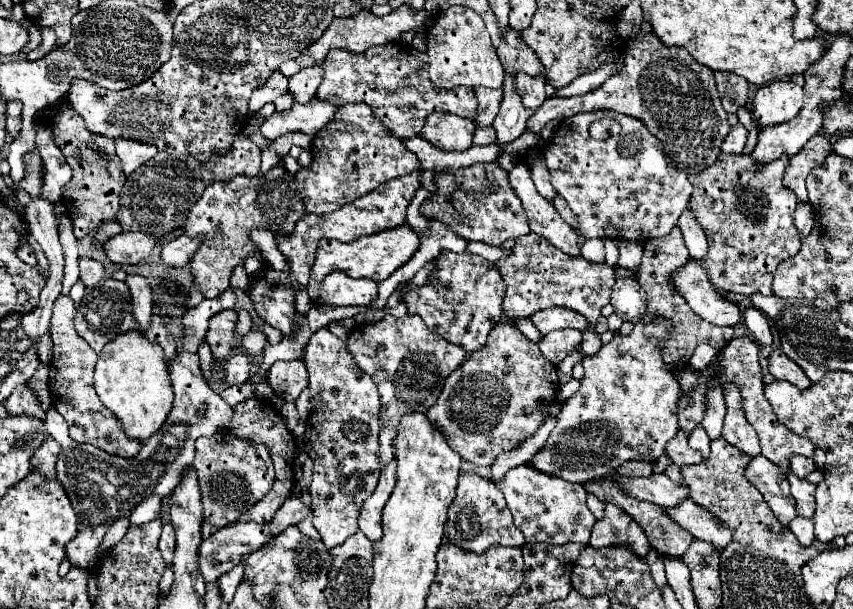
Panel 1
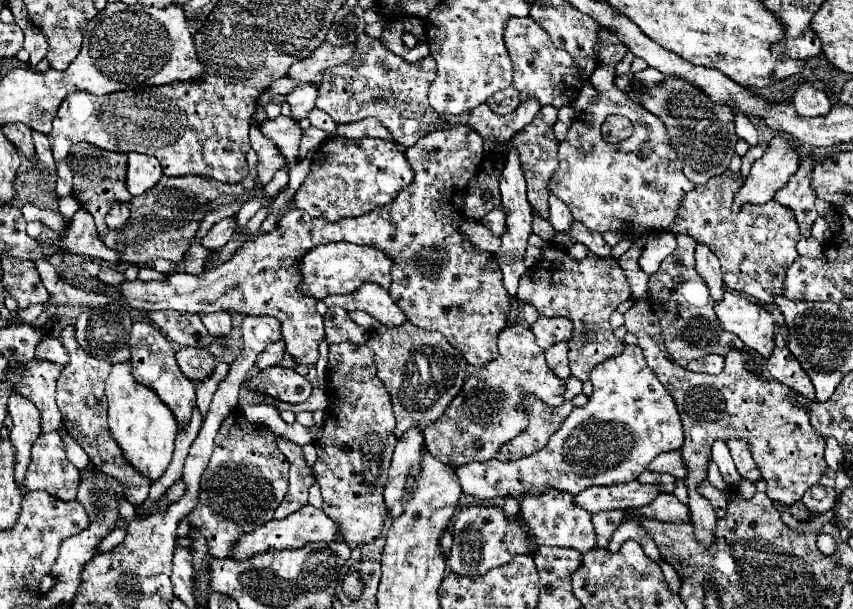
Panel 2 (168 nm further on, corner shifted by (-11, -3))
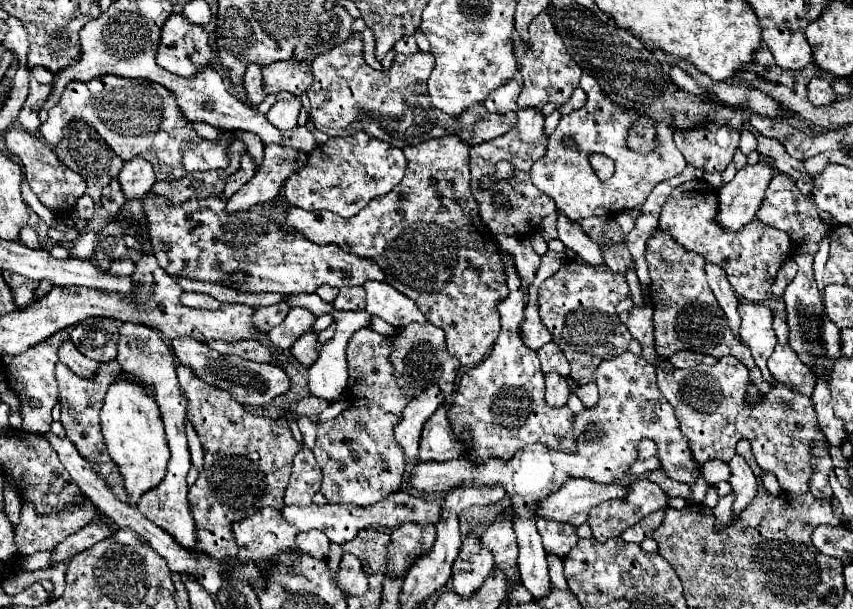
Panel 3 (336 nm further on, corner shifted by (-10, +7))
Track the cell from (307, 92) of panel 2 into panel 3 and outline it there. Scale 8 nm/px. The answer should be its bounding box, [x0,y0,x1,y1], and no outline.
[267,96,301,130]

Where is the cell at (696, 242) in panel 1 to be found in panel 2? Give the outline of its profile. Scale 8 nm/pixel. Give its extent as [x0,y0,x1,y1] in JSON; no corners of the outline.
[696,244,722,302]

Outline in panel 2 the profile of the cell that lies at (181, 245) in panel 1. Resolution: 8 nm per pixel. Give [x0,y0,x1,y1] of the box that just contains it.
[202,218,236,250]

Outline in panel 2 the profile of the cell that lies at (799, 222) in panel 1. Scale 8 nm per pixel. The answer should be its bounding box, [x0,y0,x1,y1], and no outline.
[798,236,822,258]

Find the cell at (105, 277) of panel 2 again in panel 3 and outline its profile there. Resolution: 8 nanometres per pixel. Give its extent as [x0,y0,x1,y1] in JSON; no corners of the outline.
[109,258,135,276]

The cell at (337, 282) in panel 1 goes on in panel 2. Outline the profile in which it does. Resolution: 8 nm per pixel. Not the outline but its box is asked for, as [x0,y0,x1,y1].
[322,282,406,326]

